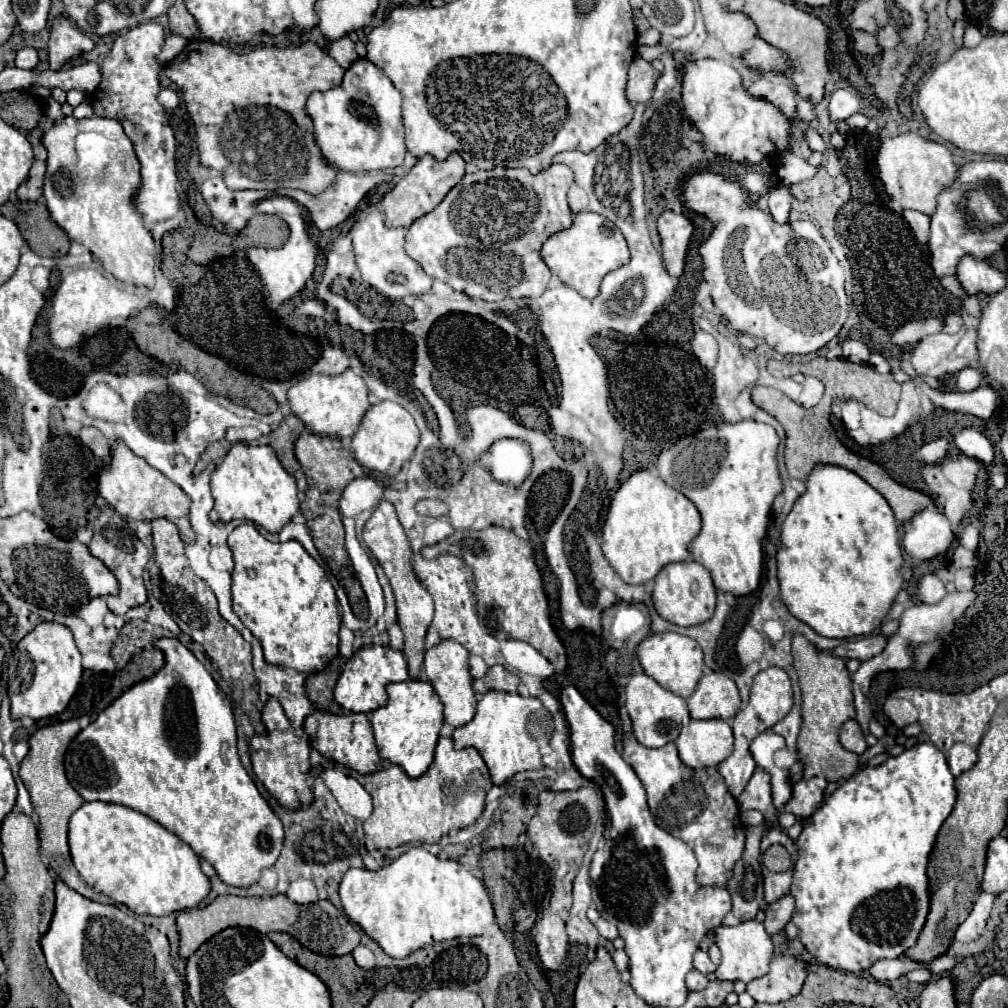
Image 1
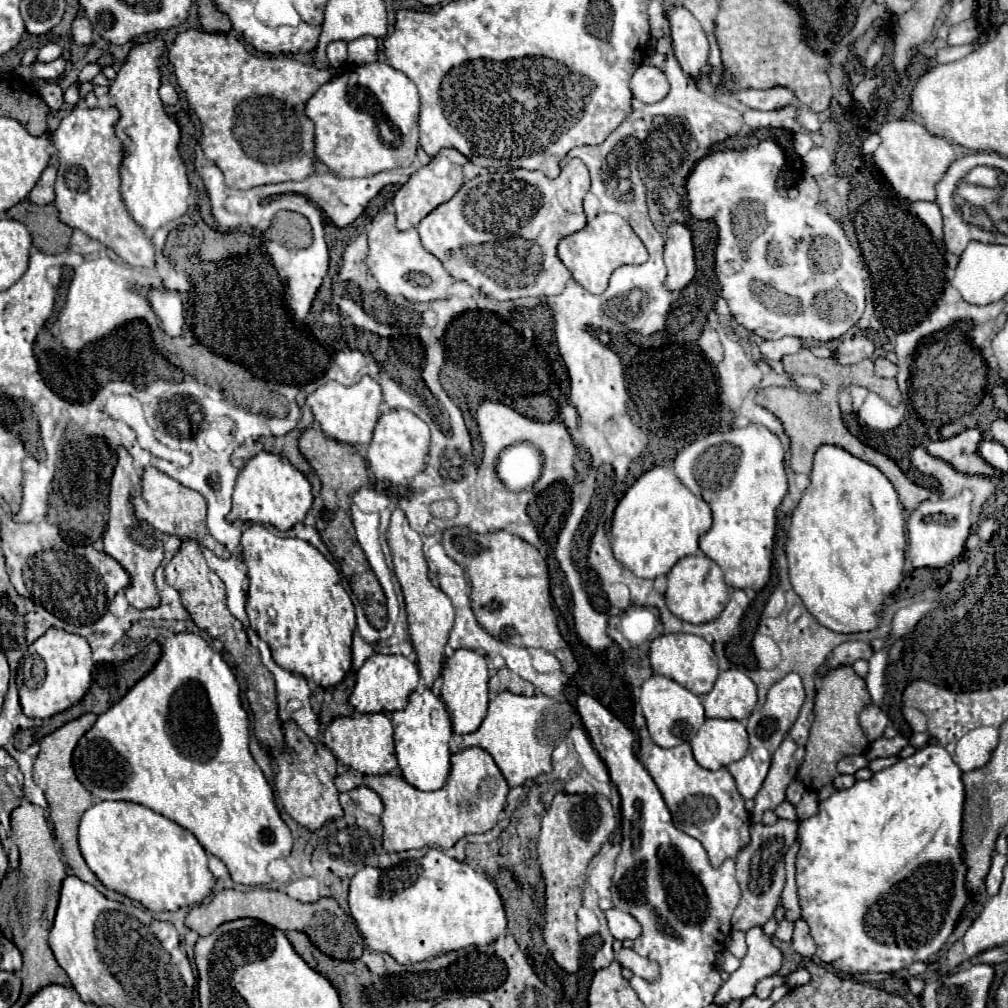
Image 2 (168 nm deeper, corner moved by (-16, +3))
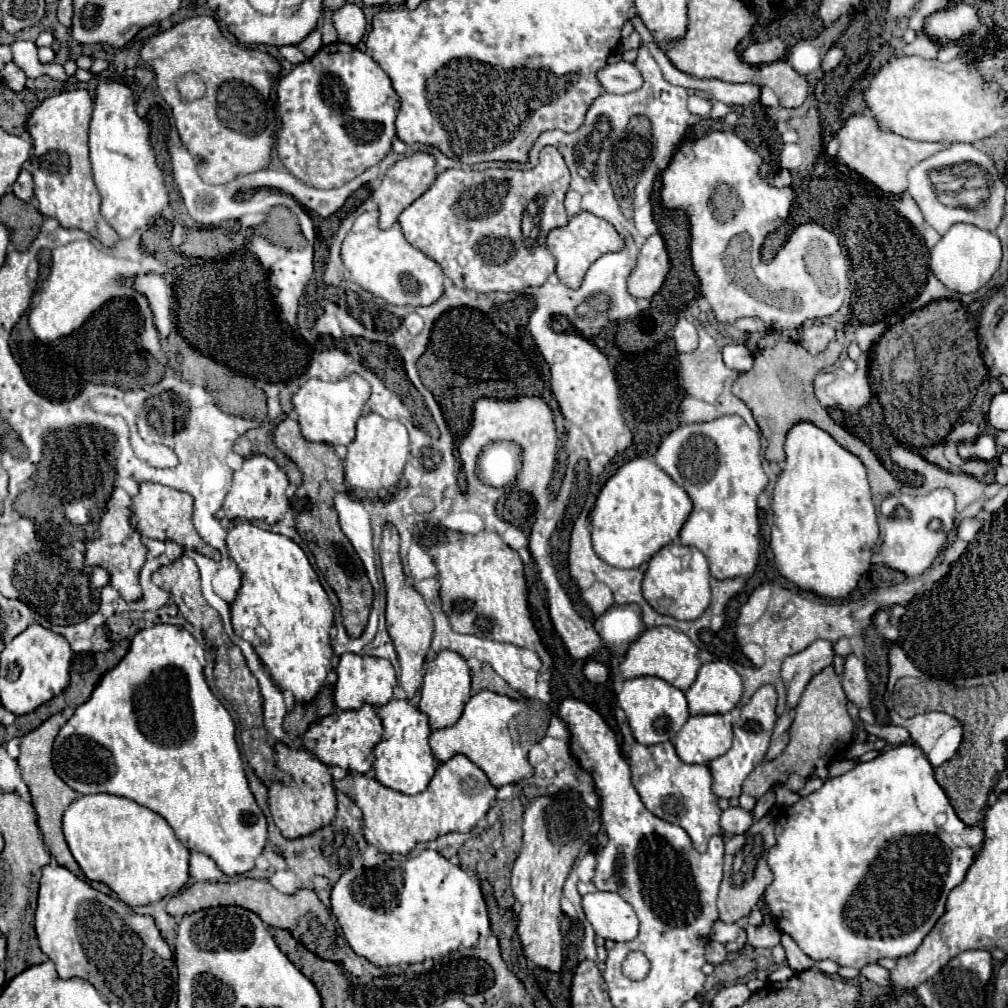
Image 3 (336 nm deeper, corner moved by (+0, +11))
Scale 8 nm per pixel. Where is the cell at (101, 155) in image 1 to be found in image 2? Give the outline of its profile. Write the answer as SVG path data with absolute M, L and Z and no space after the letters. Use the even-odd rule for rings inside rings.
M74 106L74 110L62 118L60 126L52 132L52 142L58 148L58 180L56 180L56 208L60 220L70 228L82 230L92 240L112 248L124 262L140 268L156 266L156 252L152 240L132 222L120 198L120 162L124 152L120 150L120 138L116 138L116 108L86 108Z

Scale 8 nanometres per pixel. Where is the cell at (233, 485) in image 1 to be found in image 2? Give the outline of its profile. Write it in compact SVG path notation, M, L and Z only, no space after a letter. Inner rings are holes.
M260 452L254 458L246 460L240 470L232 496L232 510L226 516L230 522L242 520L252 524L272 524L278 530L286 532L296 522L302 522L312 506L312 488L300 470L296 470L282 454Z

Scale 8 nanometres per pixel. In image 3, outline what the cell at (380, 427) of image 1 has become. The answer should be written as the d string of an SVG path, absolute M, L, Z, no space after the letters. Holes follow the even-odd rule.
M378 414L360 416L356 422L356 438L348 446L344 460L344 482L352 490L378 492L380 488L392 488L398 484L402 468L410 456L410 440L404 424L398 420L386 420Z

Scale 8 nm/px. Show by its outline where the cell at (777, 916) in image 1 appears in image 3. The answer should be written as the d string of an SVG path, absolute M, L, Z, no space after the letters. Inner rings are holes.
M762 924L762 926L746 926L746 944L750 948L774 948L780 942L778 928L774 924Z

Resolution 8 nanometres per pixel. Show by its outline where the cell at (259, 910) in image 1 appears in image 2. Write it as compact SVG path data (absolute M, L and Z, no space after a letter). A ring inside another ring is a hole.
M254 888L248 892L240 890L222 890L214 894L212 902L206 906L196 906L186 916L186 926L198 932L200 936L212 934L216 926L238 920L238 918L256 918L262 922L268 922L270 926L278 930L298 930L308 934L308 938L326 954L336 960L356 960L364 952L364 940L362 934L350 914L346 914L340 904L334 898L320 898L314 904L304 904L300 900L290 898L286 892L280 890L268 890L268 888Z

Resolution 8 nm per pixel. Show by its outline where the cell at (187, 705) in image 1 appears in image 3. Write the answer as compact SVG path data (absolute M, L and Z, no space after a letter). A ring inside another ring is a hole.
M156 624L152 628L140 630L132 642L130 648L126 652L126 656L112 668L108 670L102 680L98 682L98 686L94 688L92 696L76 708L74 716L60 728L56 742L54 742L54 752L52 752L52 762L54 762L54 770L56 774L78 794L94 794L94 792L106 792L106 794L116 794L116 796L124 796L130 798L146 808L150 808L152 812L160 814L170 828L174 830L176 838L190 850L194 852L202 852L206 856L210 856L216 866L226 874L226 876L238 876L244 874L248 870L254 868L254 860L256 856L262 852L264 844L266 844L266 836L268 836L268 824L266 818L262 814L262 810L258 808L250 788L248 788L248 780L244 774L244 766L242 766L242 758L238 752L238 744L236 744L236 726L232 722L232 716L228 714L228 710L222 706L222 702L212 694L212 690L208 688L206 680L204 680L204 670L206 666L206 658L204 658L204 650L202 646L194 640L194 636L174 624Z

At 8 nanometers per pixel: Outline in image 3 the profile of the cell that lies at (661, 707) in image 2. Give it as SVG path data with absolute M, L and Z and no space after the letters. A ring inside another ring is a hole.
M638 676L626 680L622 692L618 694L618 704L628 716L628 724L632 728L634 738L644 746L672 740L676 732L684 726L684 722L690 718L684 692L656 676Z

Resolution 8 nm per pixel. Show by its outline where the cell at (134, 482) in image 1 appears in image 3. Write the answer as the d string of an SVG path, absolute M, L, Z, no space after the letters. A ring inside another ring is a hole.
M140 484L140 494L134 496L134 516L132 516L132 526L146 538L152 540L172 540L184 548L196 550L212 560L220 560L220 552L214 550L210 544L206 544L194 524L192 524L192 496L186 492L172 490L162 484Z

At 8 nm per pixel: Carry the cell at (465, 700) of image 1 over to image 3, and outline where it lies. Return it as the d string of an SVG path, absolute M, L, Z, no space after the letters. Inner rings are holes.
M442 650L430 664L424 674L424 684L422 684L422 698L418 704L418 710L428 716L428 724L432 730L446 728L458 722L464 704L470 698L470 668L466 666L466 660L452 652L452 650Z

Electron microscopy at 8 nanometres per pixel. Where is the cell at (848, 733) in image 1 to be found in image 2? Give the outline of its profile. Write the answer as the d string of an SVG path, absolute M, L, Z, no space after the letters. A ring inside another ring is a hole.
M874 704L866 706L860 712L860 728L864 730L864 734L866 734L866 738L870 742L874 742L874 740L878 740L882 736L886 724L888 724L888 716Z

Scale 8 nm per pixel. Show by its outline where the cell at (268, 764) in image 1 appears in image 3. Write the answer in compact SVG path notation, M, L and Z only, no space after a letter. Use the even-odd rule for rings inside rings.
M276 744L276 764L280 770L284 770L286 774L290 774L292 784L282 784L282 782L274 782L268 788L268 798L270 798L270 812L272 818L276 822L276 826L280 828L284 838L300 838L300 836L308 836L314 830L332 824L334 816L336 816L336 790L332 786L332 776L328 772L328 766L322 764L312 752L306 750L290 750L284 744Z

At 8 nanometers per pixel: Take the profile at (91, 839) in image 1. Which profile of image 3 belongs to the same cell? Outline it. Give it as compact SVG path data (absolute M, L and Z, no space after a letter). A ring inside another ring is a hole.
M112 794L76 798L64 812L64 838L88 880L106 884L128 906L144 906L180 892L188 882L190 850L156 812Z

